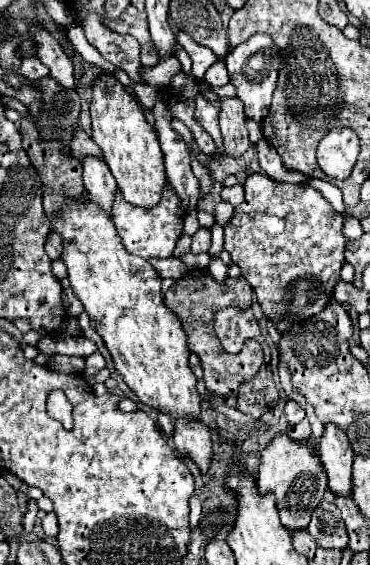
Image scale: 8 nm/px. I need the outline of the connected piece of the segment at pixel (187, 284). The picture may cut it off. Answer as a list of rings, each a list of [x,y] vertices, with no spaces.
[[[192,269],[182,279],[176,281],[172,289],[164,295],[164,305],[174,311],[176,317],[180,317],[180,323],[188,335],[188,349],[196,353],[202,361],[204,369],[204,385],[208,391],[216,393],[218,397],[236,397],[242,383],[250,381],[260,365],[264,363],[264,353],[258,341],[250,339],[246,341],[244,351],[230,355],[222,349],[216,333],[214,333],[214,313],[224,307],[236,307],[236,309],[248,309],[252,305],[252,289],[242,277],[230,277],[224,283],[214,281],[208,269]]]

